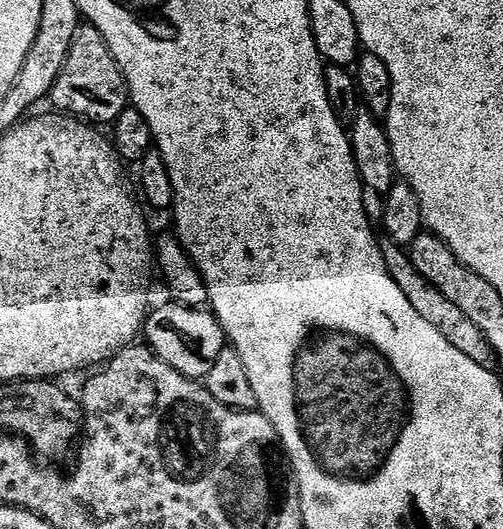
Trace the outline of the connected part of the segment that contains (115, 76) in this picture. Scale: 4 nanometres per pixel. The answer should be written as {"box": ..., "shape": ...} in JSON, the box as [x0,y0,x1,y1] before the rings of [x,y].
{"box":[48,22,128,125],"shape":[[[89,22],[83,23],[72,38],[67,60],[50,88],[48,100],[58,107],[55,109],[59,113],[99,125],[109,125],[127,108],[128,93],[124,74],[116,58],[112,58],[112,50],[108,50],[108,42],[104,42],[100,30],[96,30]]]}

